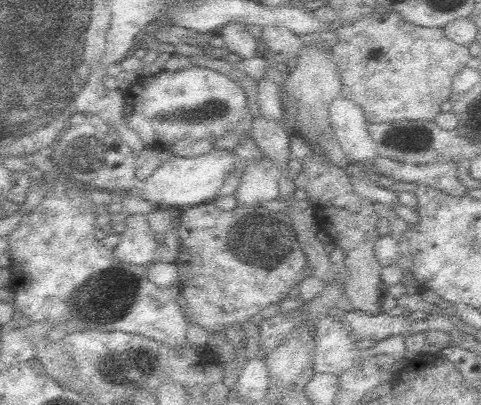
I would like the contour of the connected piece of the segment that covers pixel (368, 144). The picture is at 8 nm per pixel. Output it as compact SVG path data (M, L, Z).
M339 95L331 102L328 114L332 132L349 162L357 164L377 155L377 145L365 128L368 122L359 106Z

